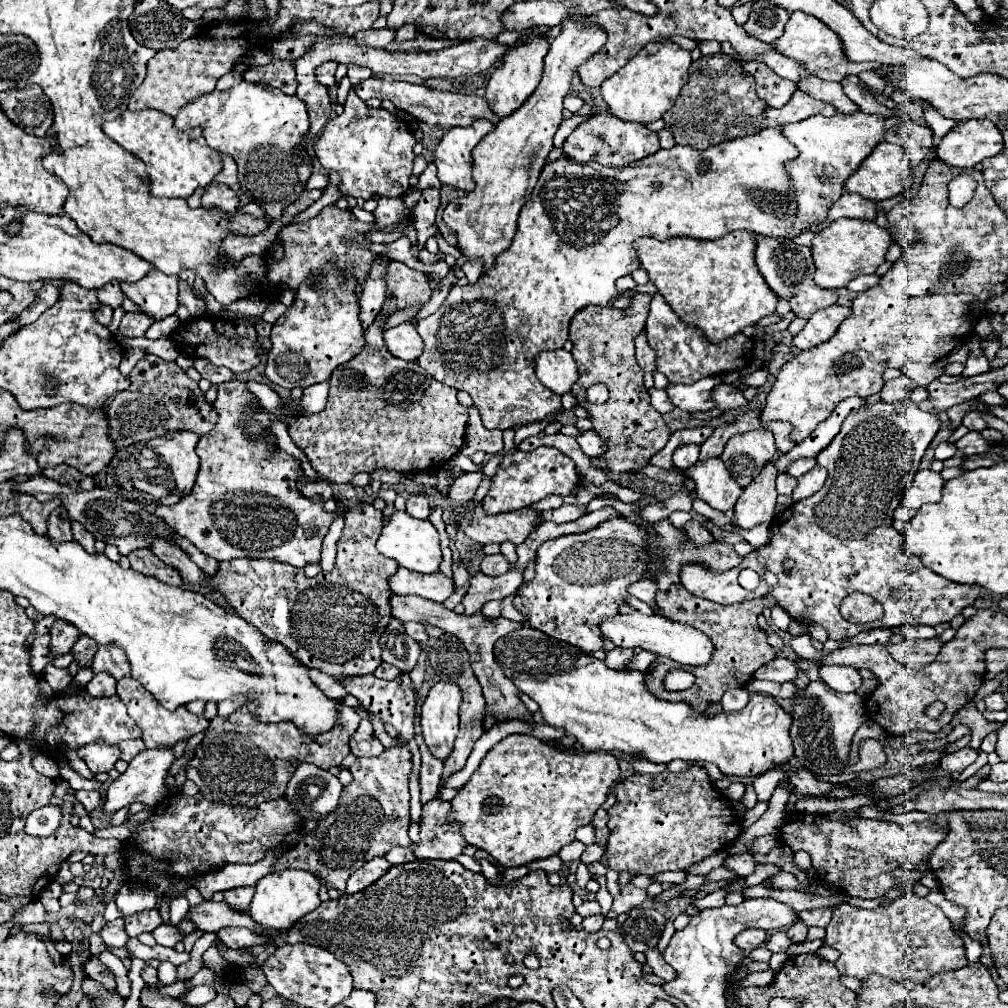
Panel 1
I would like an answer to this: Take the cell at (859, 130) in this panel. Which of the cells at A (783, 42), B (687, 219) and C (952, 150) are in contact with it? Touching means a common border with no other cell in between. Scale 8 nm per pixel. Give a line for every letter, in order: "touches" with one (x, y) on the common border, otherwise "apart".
A: apart
B: touches (788, 177)
C: apart

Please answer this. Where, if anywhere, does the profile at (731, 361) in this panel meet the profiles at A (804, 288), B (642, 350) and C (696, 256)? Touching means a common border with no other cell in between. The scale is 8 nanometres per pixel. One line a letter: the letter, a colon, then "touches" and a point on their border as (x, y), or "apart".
A: apart
B: touches (651, 349)
C: touches (690, 323)

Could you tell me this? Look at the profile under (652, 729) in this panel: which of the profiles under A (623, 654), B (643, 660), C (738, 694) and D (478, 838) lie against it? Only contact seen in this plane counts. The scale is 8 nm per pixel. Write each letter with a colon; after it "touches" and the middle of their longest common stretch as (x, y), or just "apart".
A: touches (612, 667)
B: touches (636, 669)
C: touches (737, 709)
D: touches (595, 750)

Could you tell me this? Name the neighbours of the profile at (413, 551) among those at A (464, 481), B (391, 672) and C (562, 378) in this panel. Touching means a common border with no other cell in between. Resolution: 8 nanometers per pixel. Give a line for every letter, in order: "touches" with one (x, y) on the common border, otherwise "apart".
A: apart
B: apart
C: apart

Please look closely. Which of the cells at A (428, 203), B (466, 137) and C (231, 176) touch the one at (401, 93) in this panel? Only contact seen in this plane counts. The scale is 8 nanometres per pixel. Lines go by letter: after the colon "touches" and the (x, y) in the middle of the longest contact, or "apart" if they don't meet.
A: apart
B: touches (473, 121)
C: apart

